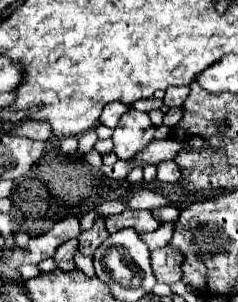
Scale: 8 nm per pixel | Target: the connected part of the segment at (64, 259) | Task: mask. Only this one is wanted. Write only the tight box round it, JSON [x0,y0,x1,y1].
[54,239,78,271]

